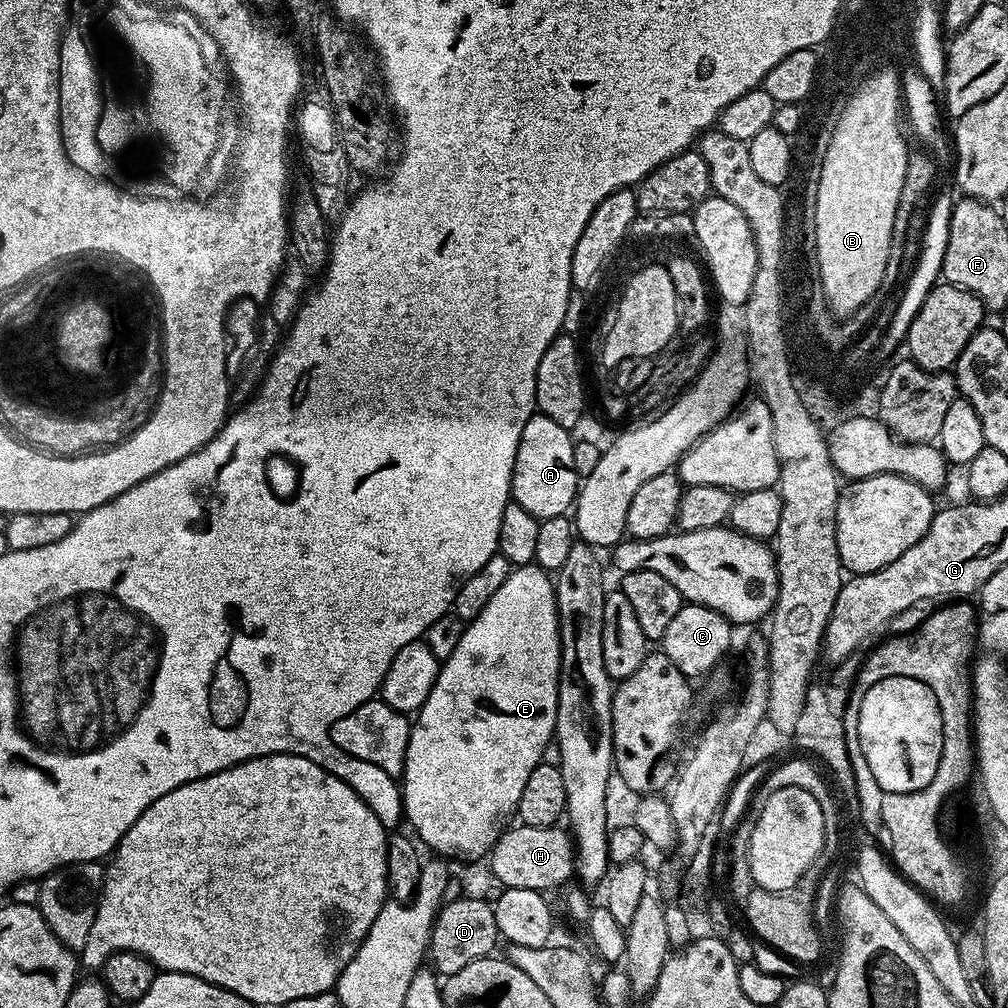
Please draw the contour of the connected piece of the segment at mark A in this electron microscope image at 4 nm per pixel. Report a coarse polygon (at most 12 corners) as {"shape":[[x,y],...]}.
{"shape":[[533,414],[514,458],[514,503],[539,521],[578,491],[569,429]]}

